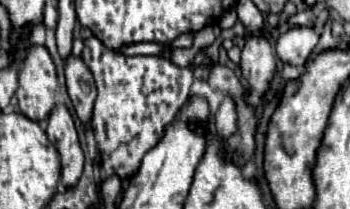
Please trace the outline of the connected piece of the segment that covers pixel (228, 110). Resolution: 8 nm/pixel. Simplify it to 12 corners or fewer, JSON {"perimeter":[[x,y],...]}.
{"perimeter":[[226,97],[214,113],[216,135],[228,139],[236,133],[236,109]]}

